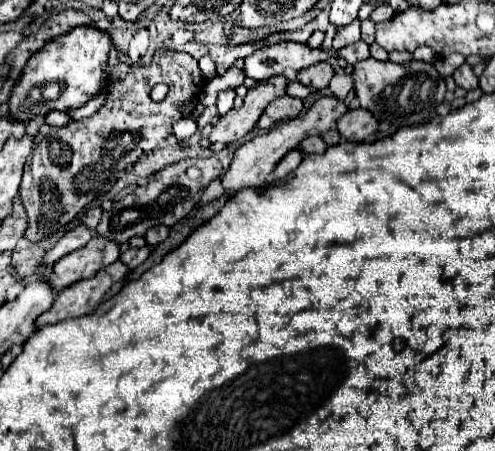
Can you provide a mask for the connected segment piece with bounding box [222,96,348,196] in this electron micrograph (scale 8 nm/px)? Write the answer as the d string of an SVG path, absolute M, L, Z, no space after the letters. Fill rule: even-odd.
M320 96L312 108L304 114L300 114L298 118L294 120L288 120L288 122L282 122L282 124L276 124L274 128L270 128L266 134L262 136L256 136L252 138L250 142L242 144L236 154L234 154L234 160L228 168L228 172L222 176L222 186L224 186L224 192L228 196L234 196L236 192L244 190L244 188L262 188L266 186L266 182L270 180L270 174L274 170L274 166L290 152L290 150L296 150L300 146L300 142L308 136L318 136L318 134L324 134L328 130L334 128L334 122L344 114L348 112L348 106L334 98L334 96Z

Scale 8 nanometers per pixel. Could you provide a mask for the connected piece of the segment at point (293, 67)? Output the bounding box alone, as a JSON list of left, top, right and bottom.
[244,42,330,80]

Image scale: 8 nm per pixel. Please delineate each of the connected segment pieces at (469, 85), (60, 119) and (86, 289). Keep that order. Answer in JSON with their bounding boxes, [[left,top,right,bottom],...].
[[452,64,478,90],[46,112,72,126],[36,260,128,328]]

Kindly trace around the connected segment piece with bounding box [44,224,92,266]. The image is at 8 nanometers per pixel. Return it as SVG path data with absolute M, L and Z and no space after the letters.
M78 224L74 230L66 232L66 234L60 238L60 242L44 256L44 262L46 262L48 266L52 266L52 264L58 262L62 256L66 256L66 254L70 254L70 252L74 252L74 250L78 250L78 248L84 248L84 246L90 242L90 238L92 238L92 230L90 230L88 226L84 226L84 224Z

